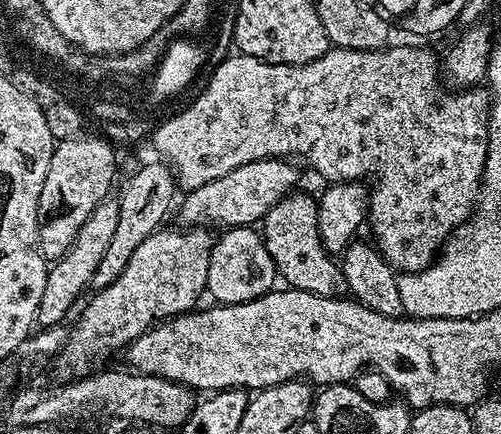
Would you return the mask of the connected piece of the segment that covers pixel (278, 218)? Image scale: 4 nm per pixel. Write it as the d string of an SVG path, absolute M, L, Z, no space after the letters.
M293 192L279 198L273 206L264 213L262 233L266 252L276 265L276 273L284 278L289 287L294 290L309 290L311 294L327 298L342 298L348 294L348 285L342 276L337 259L326 252L318 232L317 199L308 194Z

